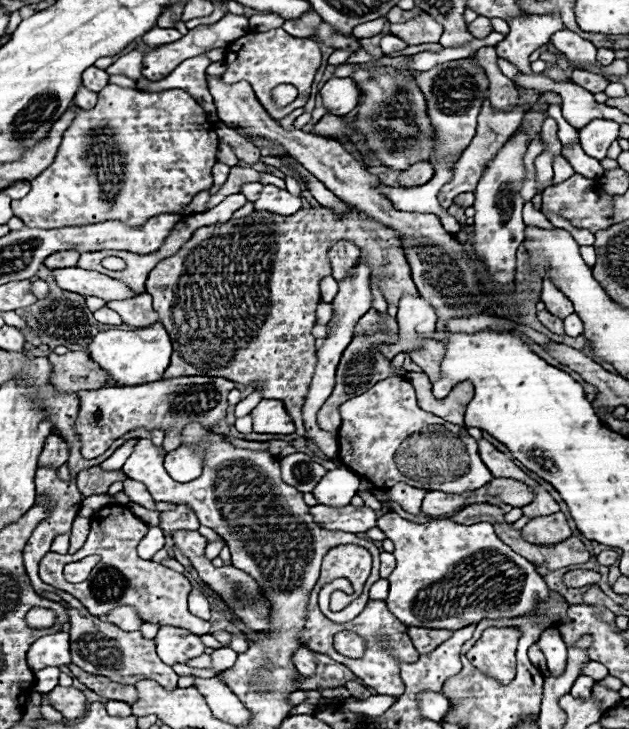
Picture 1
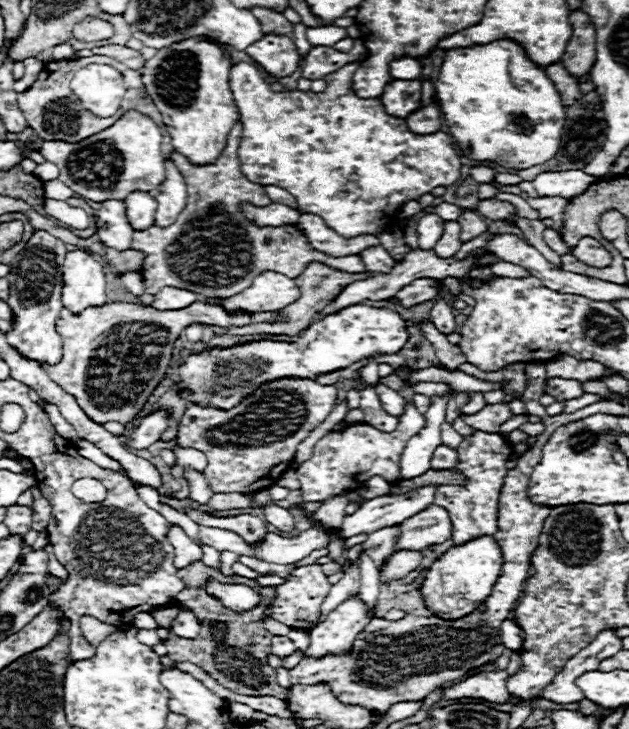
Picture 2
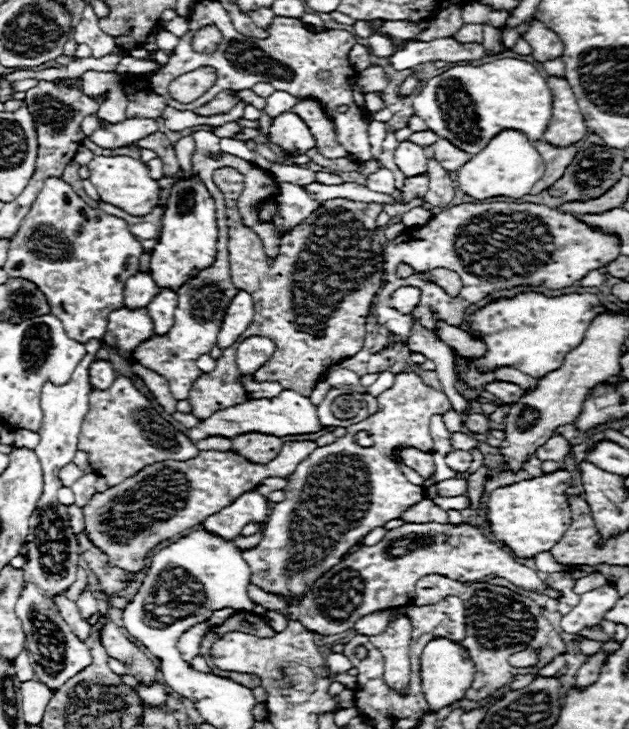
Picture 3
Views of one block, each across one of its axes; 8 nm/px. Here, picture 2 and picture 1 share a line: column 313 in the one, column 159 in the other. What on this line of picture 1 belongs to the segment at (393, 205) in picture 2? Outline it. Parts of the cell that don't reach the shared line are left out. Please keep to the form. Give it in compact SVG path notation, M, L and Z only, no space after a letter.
M106 84L98 92L98 104L92 110L76 112L70 128L62 136L62 144L54 162L34 180L30 180L30 192L22 200L12 200L14 216L18 216L28 228L62 228L62 224L98 224L98 220L126 220L126 224L144 224L150 216L158 216L162 212L178 212L182 206L190 204L190 200L202 192L212 188L212 168L218 162L218 136L212 124L206 120L204 110L196 104L196 100L184 90L164 90L164 92L142 92L136 88L120 88L114 84Z

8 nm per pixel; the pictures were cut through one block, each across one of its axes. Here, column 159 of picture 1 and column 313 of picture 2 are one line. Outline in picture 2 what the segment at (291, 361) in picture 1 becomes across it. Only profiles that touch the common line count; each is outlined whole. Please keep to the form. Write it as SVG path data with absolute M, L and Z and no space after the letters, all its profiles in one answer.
M310 264L298 278L294 278L294 282L300 288L300 298L294 304L290 304L284 310L280 310L282 314L290 316L290 322L284 322L284 324L280 324L280 322L272 322L272 324L268 324L268 322L248 324L248 326L242 326L242 328L236 328L236 334L288 334L288 336L294 336L294 334L306 330L314 322L312 320L314 314L318 310L322 310L328 302L332 302L340 294L342 288L346 288L348 284L352 284L356 280L368 278L368 276L370 276L368 272L364 272L364 274L346 274L346 272L336 272L336 270L332 270L332 268L324 266L324 264Z

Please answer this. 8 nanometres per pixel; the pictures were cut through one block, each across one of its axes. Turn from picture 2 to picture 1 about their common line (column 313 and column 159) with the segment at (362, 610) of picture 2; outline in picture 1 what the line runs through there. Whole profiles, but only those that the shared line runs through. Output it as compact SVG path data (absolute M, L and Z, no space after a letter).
M160 628L156 636L158 656L166 664L184 664L190 658L204 654L204 644L198 636L184 636L182 628Z

